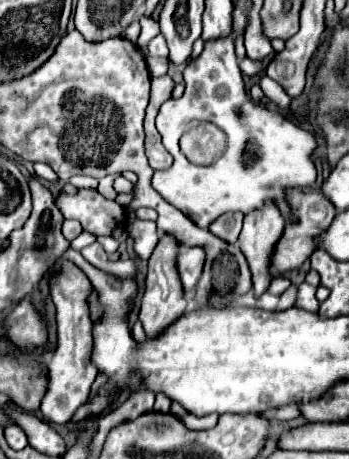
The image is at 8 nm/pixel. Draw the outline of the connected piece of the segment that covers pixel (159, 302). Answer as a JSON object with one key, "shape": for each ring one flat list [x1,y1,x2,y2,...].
{"shape":[[165,234,161,236,153,256,149,258,145,294,143,294,141,312,139,312,139,320,143,322,147,338,155,338,157,334,161,334,161,330,165,330,171,322,175,322,181,314,185,314,187,302,183,298,183,286,177,272,177,254,179,254,179,242,171,234]]}

